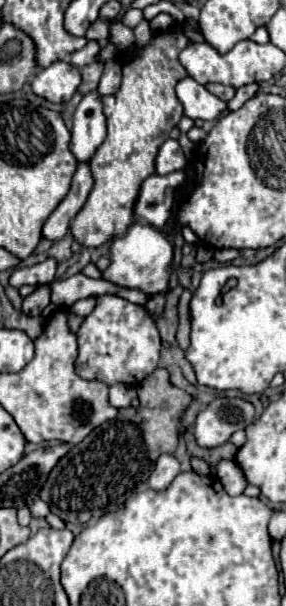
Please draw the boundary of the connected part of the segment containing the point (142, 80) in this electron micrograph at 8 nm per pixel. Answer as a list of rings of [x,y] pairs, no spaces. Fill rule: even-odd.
[[[179,30],[155,34],[149,46],[139,48],[133,56],[125,58],[119,92],[103,96],[107,138],[91,158],[95,186],[89,200],[71,222],[71,234],[81,246],[99,248],[111,238],[123,236],[133,224],[139,188],[145,178],[155,174],[157,150],[183,116],[183,108],[173,88],[177,80],[187,76],[185,68],[179,64],[179,52],[185,44],[189,44],[189,38]]]

